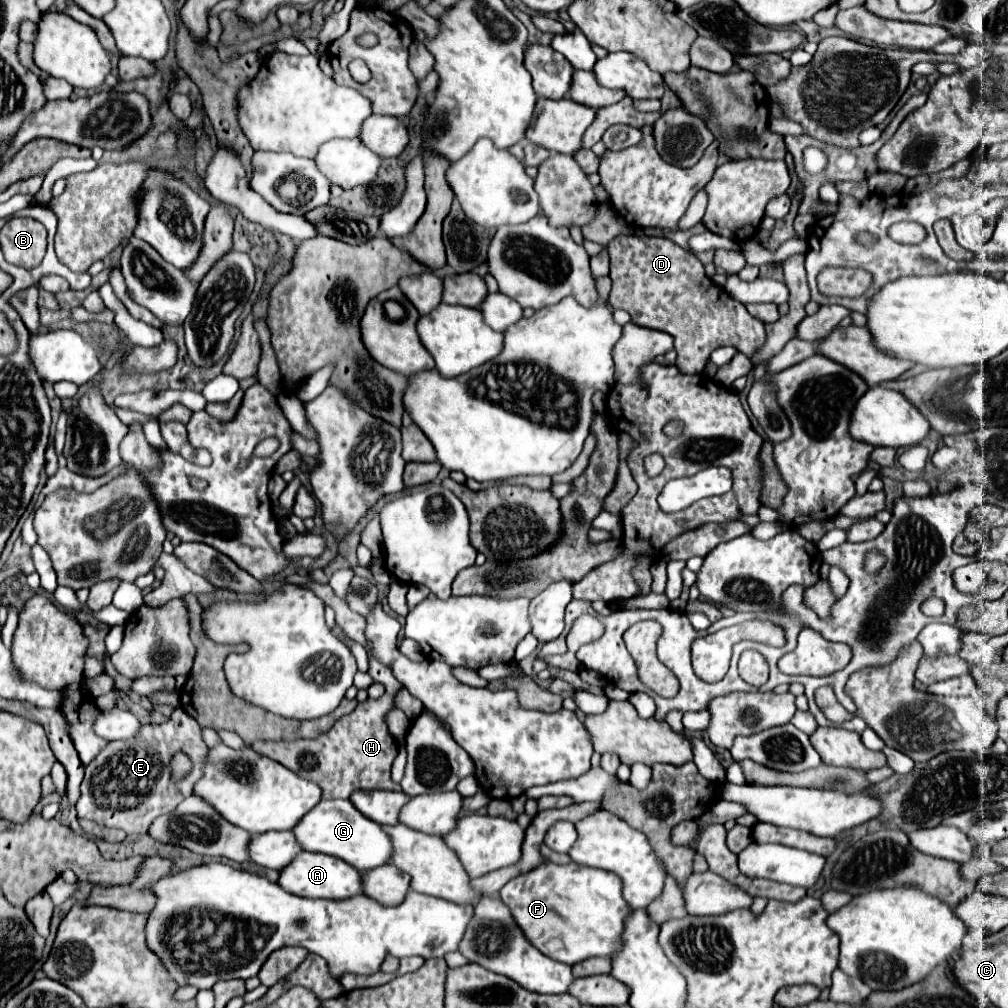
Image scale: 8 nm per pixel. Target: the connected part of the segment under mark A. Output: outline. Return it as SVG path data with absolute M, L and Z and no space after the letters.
M302 851L298 859L290 863L290 867L280 871L278 883L300 897L320 897L320 899L350 899L352 895L362 895L362 873L350 867L346 861L316 853L316 851Z

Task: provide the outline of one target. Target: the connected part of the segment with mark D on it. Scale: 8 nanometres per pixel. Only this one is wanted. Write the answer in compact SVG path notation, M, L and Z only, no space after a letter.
M620 235L608 243L610 255L610 305L630 313L632 323L660 329L674 337L678 351L676 367L684 373L702 373L710 353L718 347L730 345L754 357L764 345L764 323L754 319L748 309L732 299L724 289L714 285L704 273L704 265L696 255L684 251L672 239L648 235Z

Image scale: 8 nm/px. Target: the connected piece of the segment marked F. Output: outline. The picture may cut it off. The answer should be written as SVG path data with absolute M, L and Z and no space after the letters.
M544 863L544 867L536 867L536 871L506 883L500 889L500 899L510 907L524 937L546 957L566 965L618 953L622 949L624 923L634 911L622 897L622 881L618 875L576 863Z

